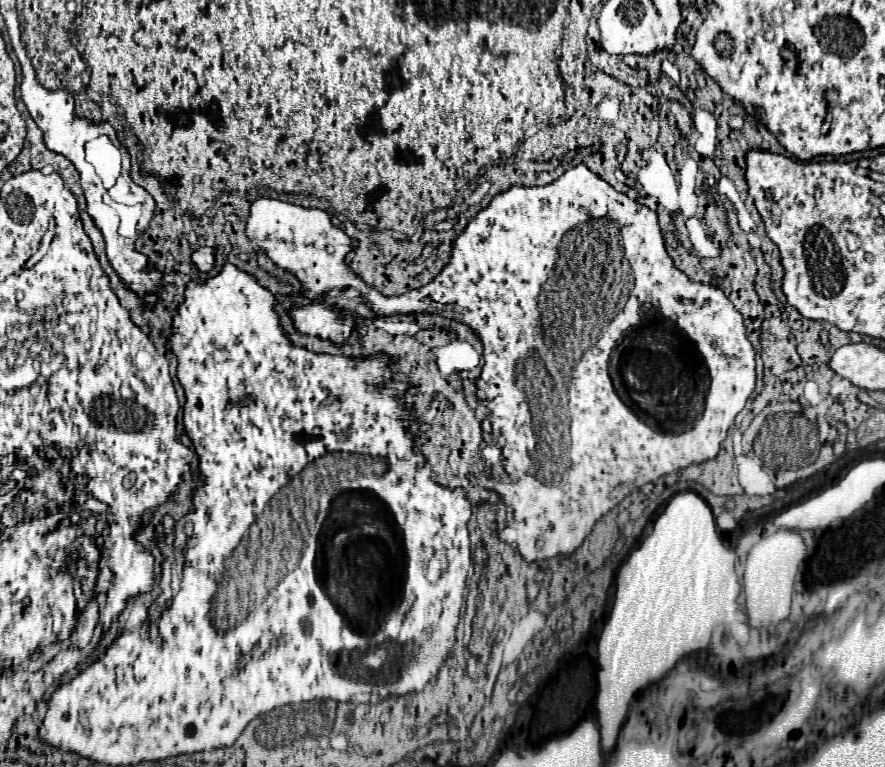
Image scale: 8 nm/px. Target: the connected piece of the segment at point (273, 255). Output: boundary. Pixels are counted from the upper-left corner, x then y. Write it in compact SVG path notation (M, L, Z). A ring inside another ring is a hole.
M576 165L572 169L568 169L562 177L558 177L556 181L548 183L548 185L542 185L542 187L510 187L508 191L502 191L498 193L490 205L486 209L482 209L460 233L458 233L458 239L454 241L454 247L452 247L452 265L444 265L444 269L438 273L438 277L434 277L432 283L428 283L426 287L420 287L420 289L412 289L404 295L398 295L398 297L384 297L380 291L368 287L356 273L352 273L346 263L344 263L344 257L346 253L352 249L350 245L350 237L334 227L330 223L330 217L320 211L320 209L304 209L304 207L298 207L298 205L292 205L292 203L284 203L284 201L278 201L278 199L268 199L268 197L262 197L262 199L256 199L252 203L252 209L250 209L250 217L248 217L248 225L246 225L246 235L256 239L258 247L272 259L272 263L276 267L282 267L286 269L288 273L292 273L300 283L302 283L302 297L310 299L308 305L298 305L294 309L288 309L288 315L292 317L292 323L296 327L298 333L304 333L304 335L310 335L310 337L320 337L320 339L326 339L330 341L332 345L338 345L342 347L346 343L346 339L350 337L350 333L354 329L360 329L362 327L362 317L354 317L352 313L348 313L346 309L342 311L332 311L326 301L324 301L324 295L330 291L330 289L338 289L338 291L344 291L344 289L356 289L364 299L366 299L366 305L370 307L372 311L372 317L368 319L376 319L376 317L394 317L394 315L408 315L412 313L412 299L424 299L424 297L430 297L432 301L436 303L442 303L442 305L456 305L460 307L458 312L447 313L448 317L453 317L455 320L468 325L474 335L482 341L484 345L484 367L482 367L482 373L480 377L474 381L476 385L476 399L478 403L482 403L484 407L488 407L488 421L492 425L492 439L490 443L486 443L484 447L480 447L480 453L484 457L486 470L491 474L490 478L494 481L494 493L500 495L502 503L506 507L512 507L512 513L510 513L510 523L496 531L498 539L504 541L504 543L516 543L516 549L520 553L520 557L526 561L526 563L532 563L532 561L540 561L540 559L550 559L550 557L556 557L558 553L560 555L572 555L584 541L584 537L592 531L592 523L596 523L600 517L604 517L612 507L616 507L626 495L630 495L634 489L640 489L642 485L646 483L652 483L656 481L658 477L666 475L666 473L674 473L674 471L680 471L680 469L686 469L690 465L696 465L696 463L704 463L704 461L710 461L718 455L720 451L720 445L722 441L726 439L726 433L730 429L730 425L734 423L734 417L744 409L750 393L754 391L754 385L756 385L756 363L754 363L754 349L748 341L748 335L746 335L746 327L744 327L744 321L742 321L742 315L734 309L734 305L730 303L730 299L714 285L706 285L706 283L694 283L688 279L686 273L682 273L672 257L666 253L666 247L664 247L664 237L662 237L662 231L660 231L660 225L658 225L658 215L656 211L648 209L646 205L640 205L636 203L634 199L630 199L628 195L616 191L614 187L610 187L600 175L596 175L594 171L590 171L586 165ZM622 245L624 245L624 257L629 263L626 263L624 259L624 273L622 273ZM648 309L654 309L658 315L666 317L666 319L674 319L678 323L678 327L682 331L686 331L686 335L696 343L698 351L702 353L706 365L708 365L708 371L710 371L710 389L708 389L708 395L706 395L706 405L704 405L704 413L700 417L700 421L690 429L690 431L684 431L684 433L662 433L662 431L654 431L650 425L646 425L638 415L628 407L619 397L614 387L612 387L612 379L609 375L609 364L610 353L612 349L616 347L616 341L622 337L622 333L634 325L640 325L644 321L644 313ZM546 319L550 319L550 323L554 323L554 327L550 327L550 335L554 335L554 347L546 345L546 347L538 347L538 351L530 351L528 355L528 349L534 349L536 347L536 341L538 341L538 335L540 335L540 343L546 341L546 335L544 335L544 323ZM520 357L526 357L522 359L522 367L518 367L518 375L514 375L514 369L516 369L516 361Z

